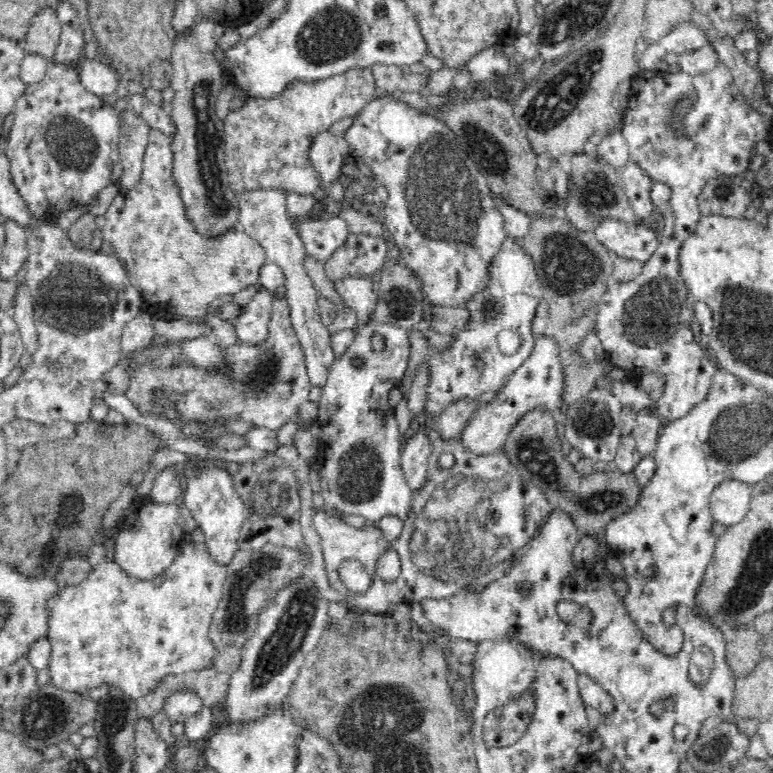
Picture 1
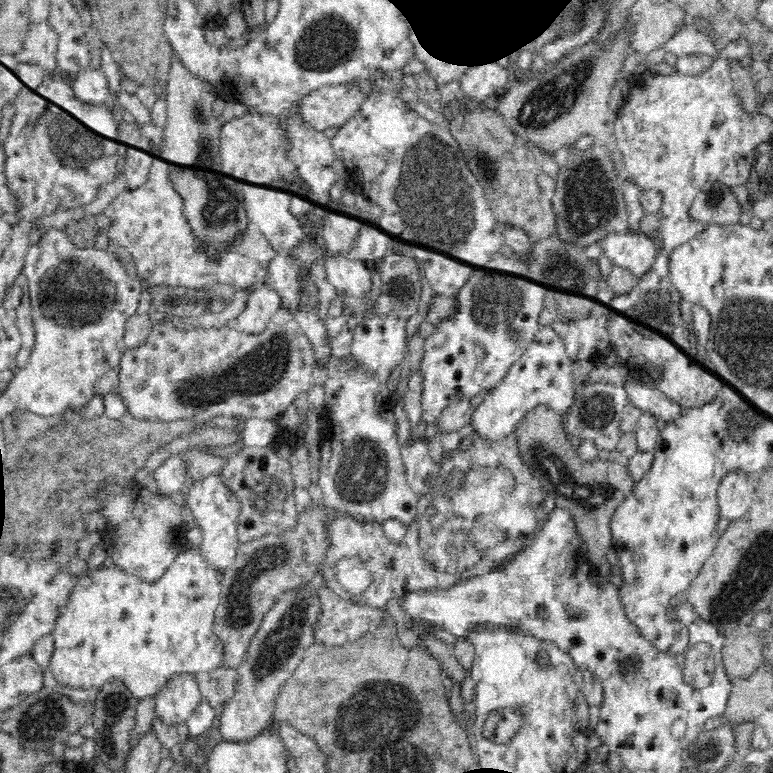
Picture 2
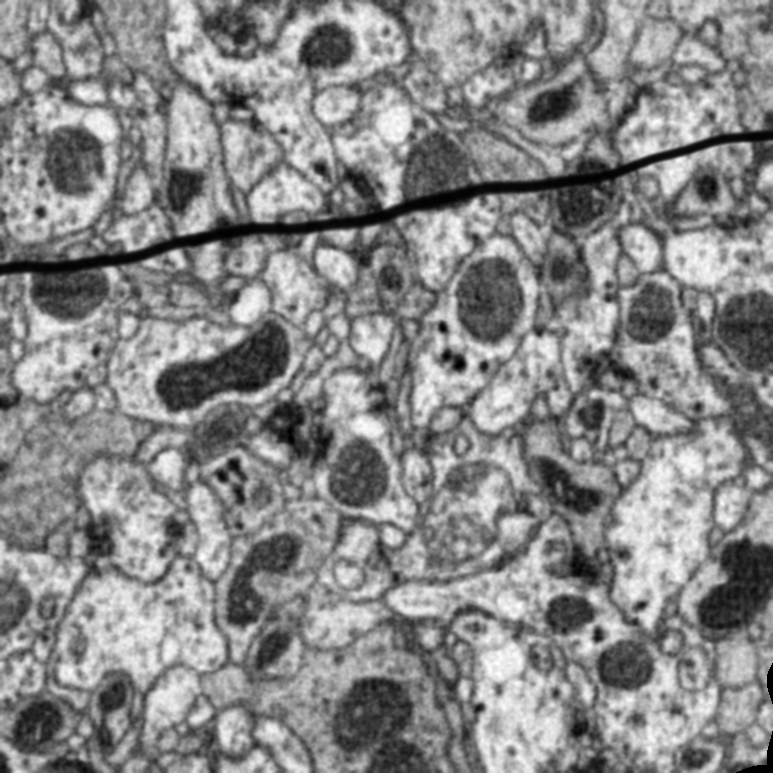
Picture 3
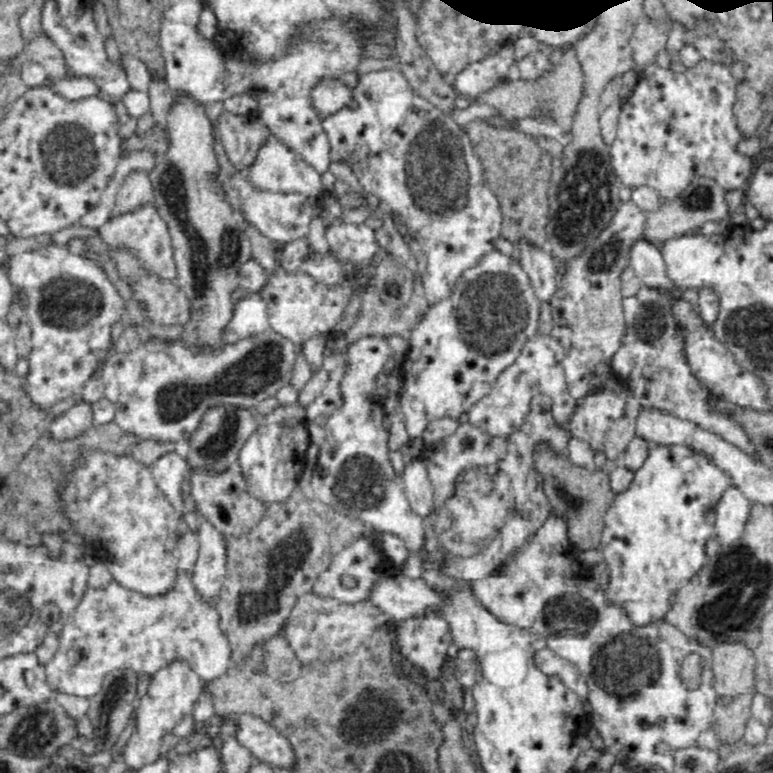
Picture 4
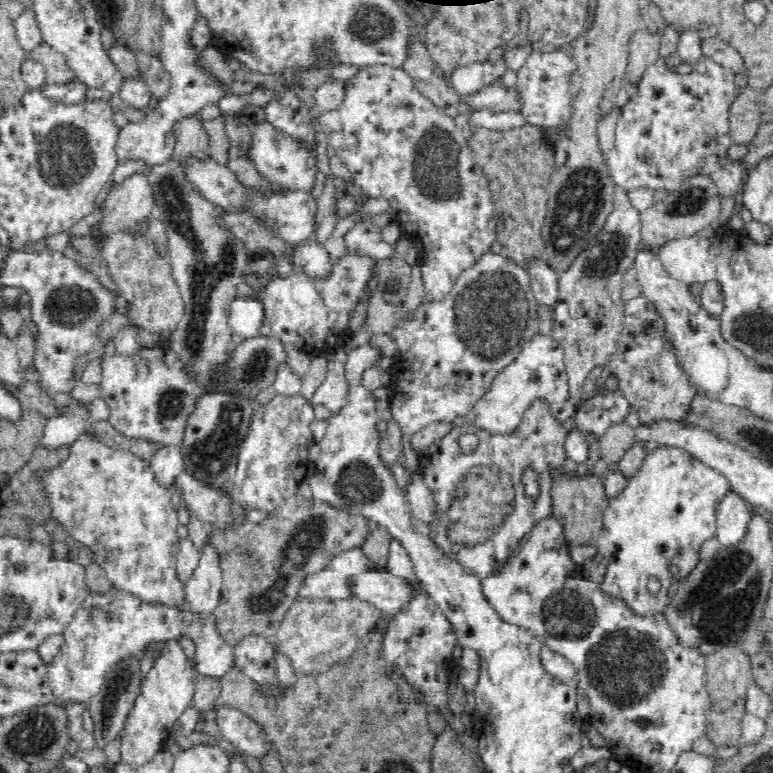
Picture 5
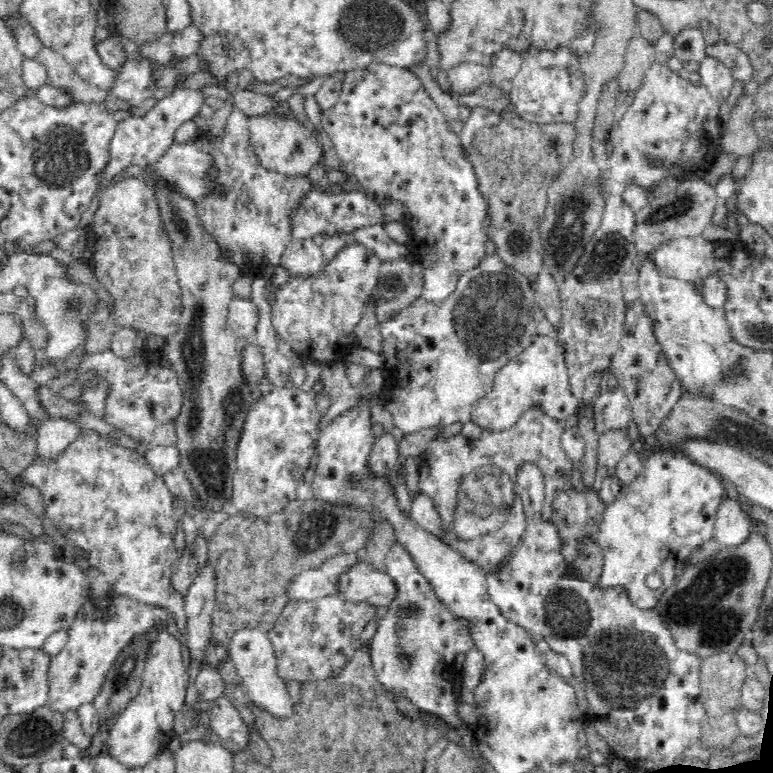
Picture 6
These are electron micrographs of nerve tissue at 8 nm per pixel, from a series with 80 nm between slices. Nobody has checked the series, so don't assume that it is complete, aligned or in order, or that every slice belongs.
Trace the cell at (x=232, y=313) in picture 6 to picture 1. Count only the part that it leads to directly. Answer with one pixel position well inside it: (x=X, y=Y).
(x=252, y=327)

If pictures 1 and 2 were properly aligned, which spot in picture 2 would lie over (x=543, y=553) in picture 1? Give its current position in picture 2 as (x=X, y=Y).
(x=545, y=548)

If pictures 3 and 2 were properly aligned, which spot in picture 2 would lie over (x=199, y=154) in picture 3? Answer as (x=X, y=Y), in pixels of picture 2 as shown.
(x=194, y=152)

